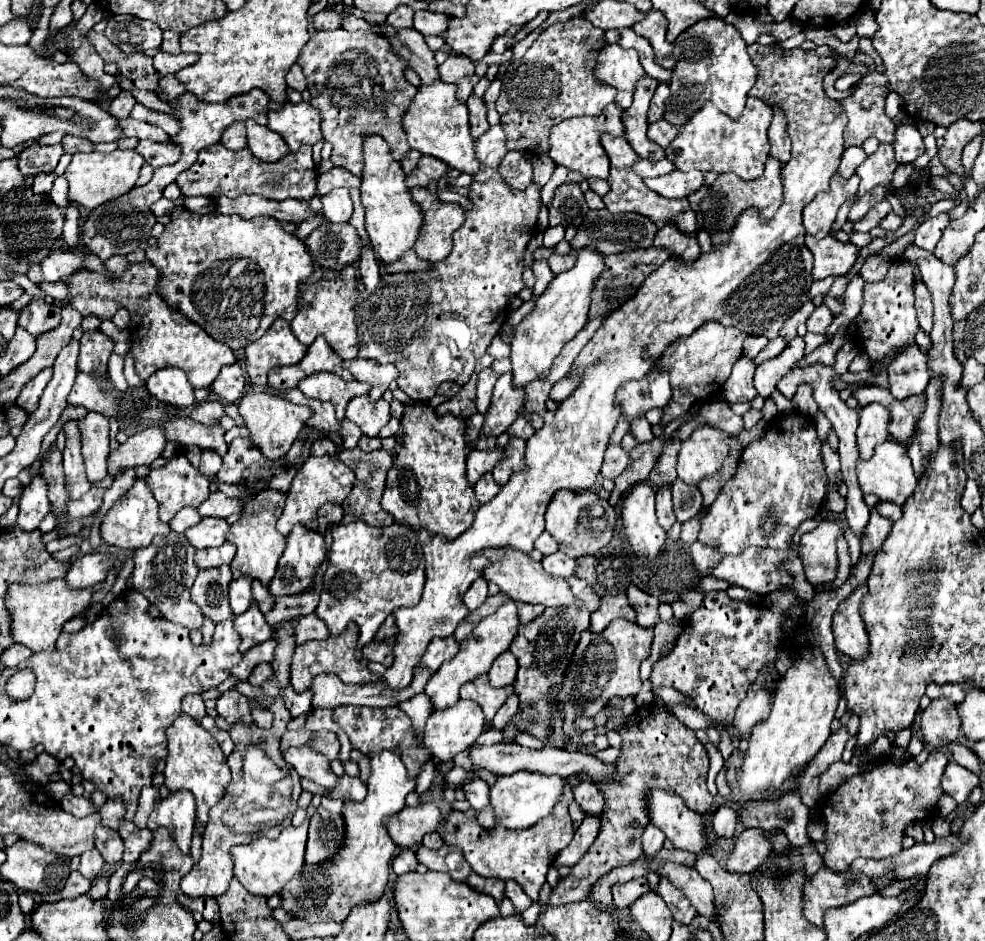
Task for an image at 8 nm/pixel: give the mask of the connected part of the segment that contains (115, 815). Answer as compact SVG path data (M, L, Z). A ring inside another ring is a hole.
M107 800L101 808L99 808L99 816L101 816L101 824L117 830L119 828L119 820L125 816L125 806L121 804L121 800Z

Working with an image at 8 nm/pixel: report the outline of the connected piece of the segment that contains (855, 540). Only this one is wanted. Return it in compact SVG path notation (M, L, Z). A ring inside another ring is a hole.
M850 528L844 529L844 538L847 540L849 546L849 553L851 557L850 571L852 571L853 567L855 566L860 556L862 555L861 542L860 539L851 531Z

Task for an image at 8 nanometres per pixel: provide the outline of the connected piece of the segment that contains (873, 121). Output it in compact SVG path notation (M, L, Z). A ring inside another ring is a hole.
M857 52L855 62L867 64L869 70L867 70L867 74L861 78L861 82L855 86L855 94L849 96L849 98L845 98L845 100L841 100L841 104L845 104L845 114L847 114L847 118L849 118L849 124L847 124L847 128L845 128L845 146L861 146L869 136L877 136L881 142L889 142L889 144L891 144L891 142L893 142L895 124L893 124L893 120L885 114L885 98L887 98L887 94L889 94L889 80L887 80L887 76L883 76L883 74L879 74L879 72L875 70L875 64L873 64L873 60L871 60L869 56ZM851 128L853 128L853 136L857 134L855 142L847 142L847 136L851 138Z

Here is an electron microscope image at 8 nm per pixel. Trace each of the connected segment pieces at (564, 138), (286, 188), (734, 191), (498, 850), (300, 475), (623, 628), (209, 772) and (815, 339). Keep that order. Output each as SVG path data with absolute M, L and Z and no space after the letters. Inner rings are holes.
M609 104L605 108L605 112L601 116L577 116L577 118L567 118L563 120L561 124L553 126L551 128L551 150L549 150L549 156L553 158L555 164L561 164L569 170L575 170L579 172L583 178L607 178L609 176L609 158L607 158L607 152L603 150L601 146L601 134L615 134L615 136L623 136L625 132L625 126L621 122L621 110L615 106L615 104Z
M223 144L207 146L199 152L197 162L177 176L177 186L181 188L183 196L205 196L205 198L237 198L239 194L259 194L269 200L303 200L309 202L317 192L317 174L315 164L311 160L311 146L305 144L299 152L287 154L281 162L265 164L257 160L249 148L243 150L227 150Z
M769 158L765 164L765 172L761 178L745 182L739 180L735 174L721 174L705 194L705 198L699 202L699 212L703 214L703 230L707 232L731 232L737 218L753 208L757 210L759 218L771 220L779 206L783 204L783 184L781 184L781 162Z
M565 782L563 794L553 808L549 816L539 820L535 826L525 828L525 830L509 830L501 828L499 824L493 828L493 832L483 832L483 828L473 820L473 810L467 812L449 812L443 822L443 842L447 846L457 846L469 866L473 868L475 874L485 876L485 878L497 878L497 880L515 880L523 892L537 902L539 900L539 890L545 884L545 876L549 866L553 864L555 856L571 842L575 830L571 824L571 816L567 812L567 806L573 802L573 792L569 782Z
M311 456L301 470L297 472L297 476L293 478L291 490L287 492L287 504L285 510L281 514L281 518L277 520L277 530L283 536L289 536L291 528L295 524L303 524L309 530L317 530L317 510L325 504L343 504L343 500L347 498L347 494L353 488L353 470L347 468L345 464L341 464L337 460L337 456L329 458L329 456Z
M621 618L613 620L601 634L583 632L573 656L573 666L569 666L569 672L565 676L561 700L557 702L567 720L573 722L577 712L593 718L599 710L607 706L607 700L615 694L635 696L641 690L639 664L649 658L651 642L653 628L641 628L639 624Z
M179 716L169 728L169 746L165 758L165 786L169 790L189 790L197 802L197 826L203 830L207 824L207 812L215 806L227 792L227 784L231 780L229 766L225 756L217 744L217 740L201 728L193 718Z
M807 332L803 337L805 342L805 355L810 354L813 350L815 350L820 345L828 342L832 336L819 335Z

